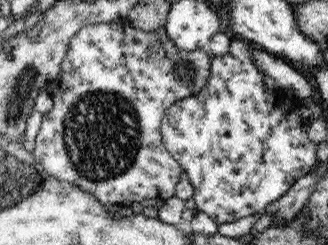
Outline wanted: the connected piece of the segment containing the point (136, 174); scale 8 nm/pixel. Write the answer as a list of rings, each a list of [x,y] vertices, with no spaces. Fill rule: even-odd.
[[[125,19],[113,20],[112,23],[90,23],[80,27],[80,31],[76,32],[76,35],[72,36],[72,39],[68,41],[65,55],[62,57],[60,73],[55,79],[52,79],[48,85],[46,91],[54,100],[54,107],[43,115],[42,125],[40,125],[40,131],[36,136],[36,148],[33,152],[33,157],[40,163],[48,175],[55,177],[63,182],[69,184],[75,184],[76,187],[83,188],[84,191],[91,193],[99,200],[103,205],[112,205],[128,203],[138,203],[144,201],[144,199],[162,199],[167,200],[175,195],[176,186],[175,181],[180,177],[180,174],[184,173],[180,164],[170,156],[170,153],[166,151],[166,147],[163,145],[160,132],[160,118],[166,110],[168,110],[174,103],[182,101],[196,93],[202,93],[202,87],[208,83],[210,79],[210,62],[211,52],[209,49],[196,49],[194,51],[182,51],[178,49],[174,56],[168,58],[166,52],[164,52],[163,45],[158,40],[159,33],[152,31],[152,33],[146,33],[143,29],[135,29],[131,26],[129,21]],[[178,61],[189,61],[193,68],[192,81],[185,81],[181,79],[174,69],[176,69],[176,63]]]

